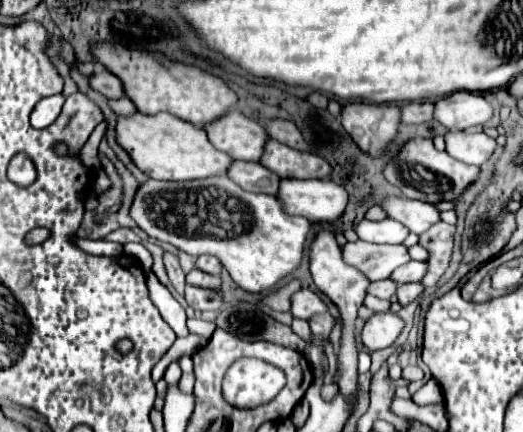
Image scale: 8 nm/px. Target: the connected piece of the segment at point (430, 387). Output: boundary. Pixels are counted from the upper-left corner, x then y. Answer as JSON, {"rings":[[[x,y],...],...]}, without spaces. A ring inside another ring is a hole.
{"rings":[[[431,377],[431,379],[413,395],[413,401],[419,406],[443,403],[443,387],[439,385],[439,381],[435,381],[435,377]]]}

